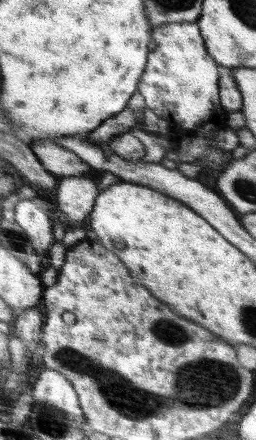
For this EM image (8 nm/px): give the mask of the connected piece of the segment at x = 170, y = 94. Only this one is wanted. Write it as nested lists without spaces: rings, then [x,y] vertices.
[[[197,22],[167,23],[152,28],[152,36],[155,46],[140,83],[141,97],[146,107],[171,125],[173,139],[169,140],[179,163],[200,159],[205,163],[203,173],[219,171],[230,163],[232,156],[211,143],[213,133],[228,127],[227,113],[219,105],[222,67],[208,52]]]

